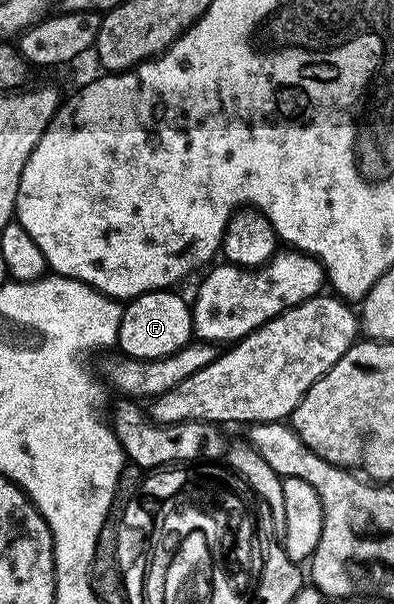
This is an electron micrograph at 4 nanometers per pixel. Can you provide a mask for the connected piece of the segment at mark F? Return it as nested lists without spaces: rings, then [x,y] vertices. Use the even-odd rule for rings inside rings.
[[[174,290],[147,291],[144,295],[138,295],[130,300],[123,308],[121,317],[121,329],[119,330],[118,350],[129,359],[160,359],[177,353],[186,343],[192,342],[193,332],[191,329],[191,309],[188,300],[174,295]]]

